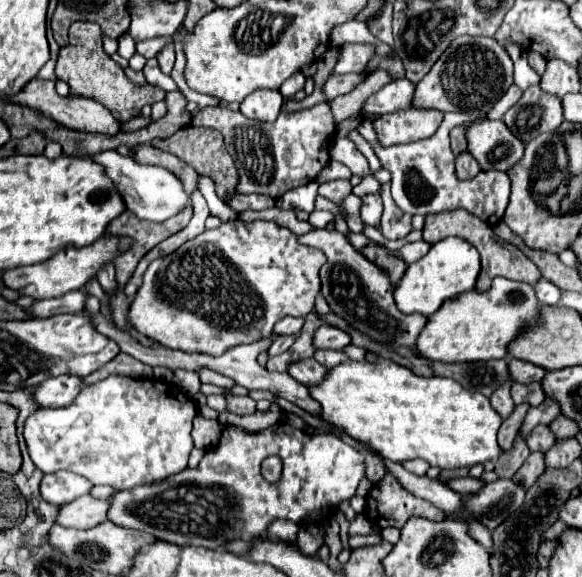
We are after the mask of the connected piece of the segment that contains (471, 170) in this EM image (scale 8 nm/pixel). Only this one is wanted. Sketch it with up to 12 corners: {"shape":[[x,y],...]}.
{"shape":[[468,152],[456,158],[456,176],[474,178],[480,172]]}

